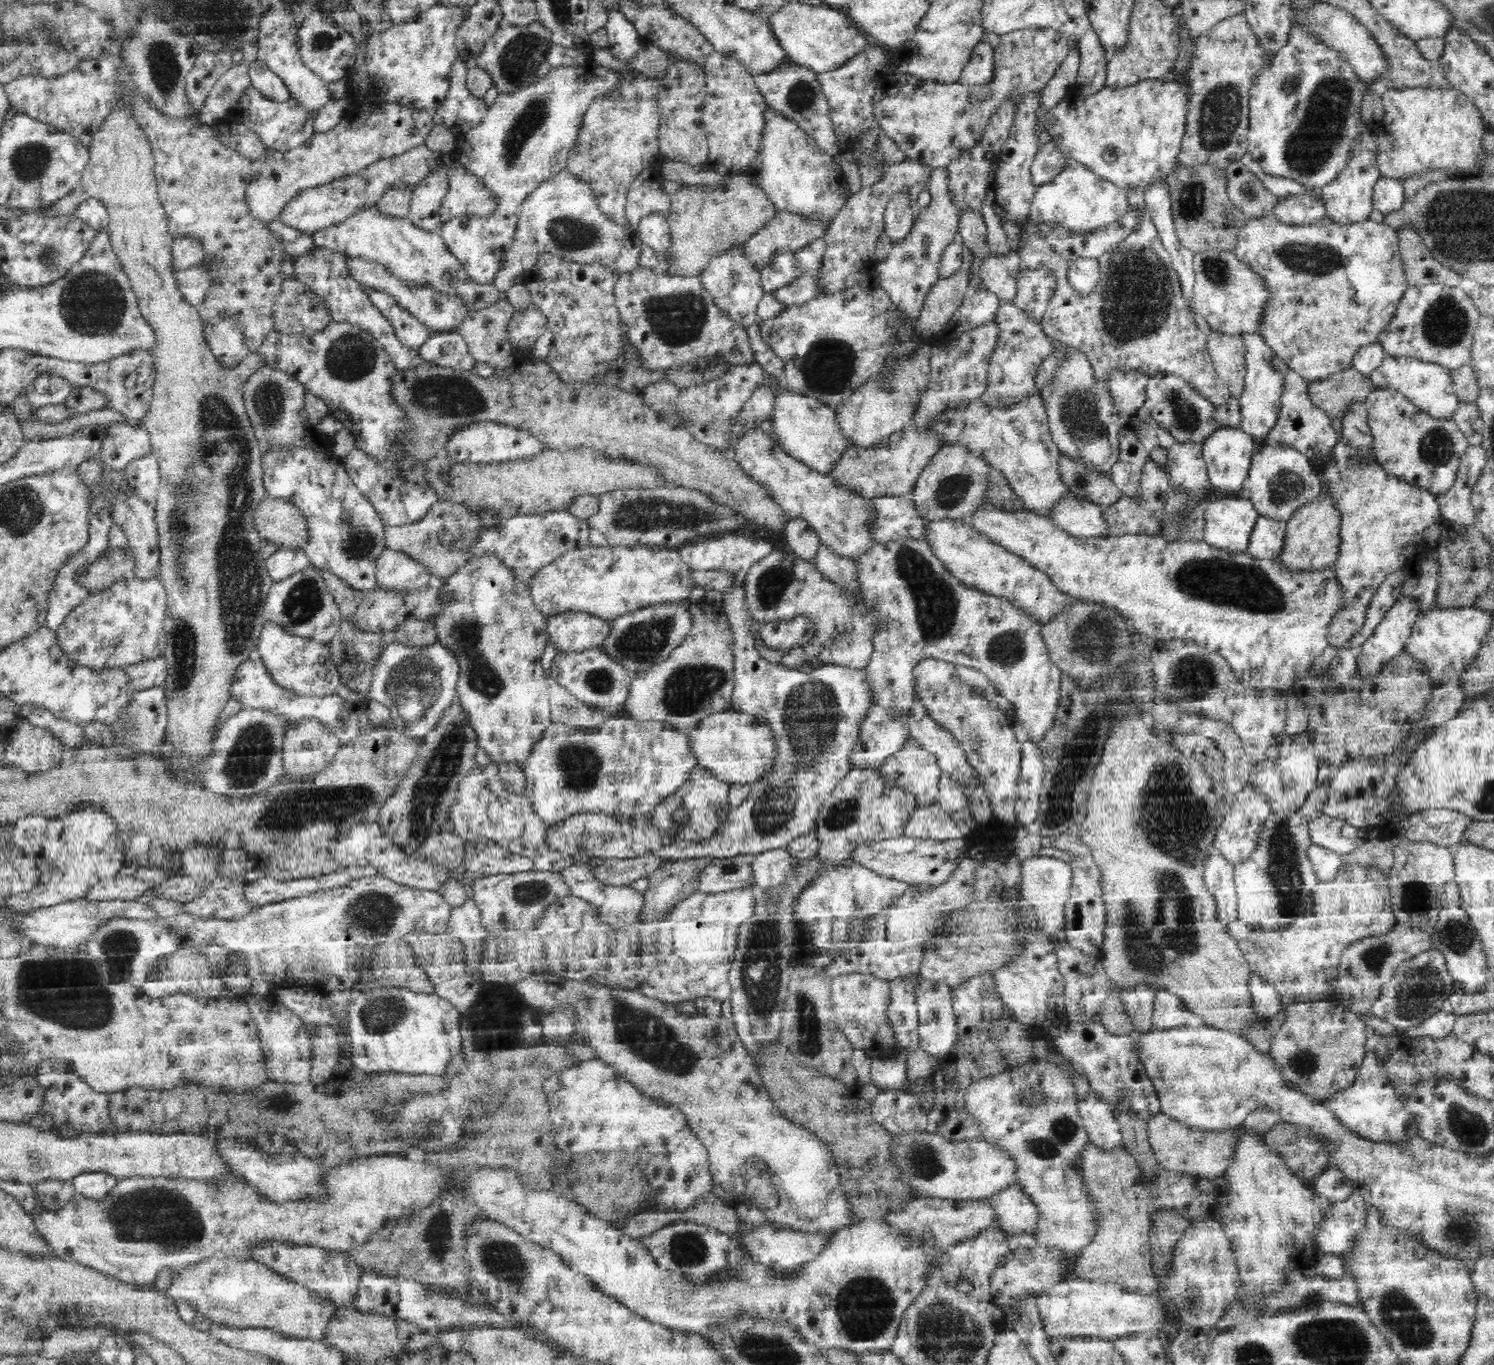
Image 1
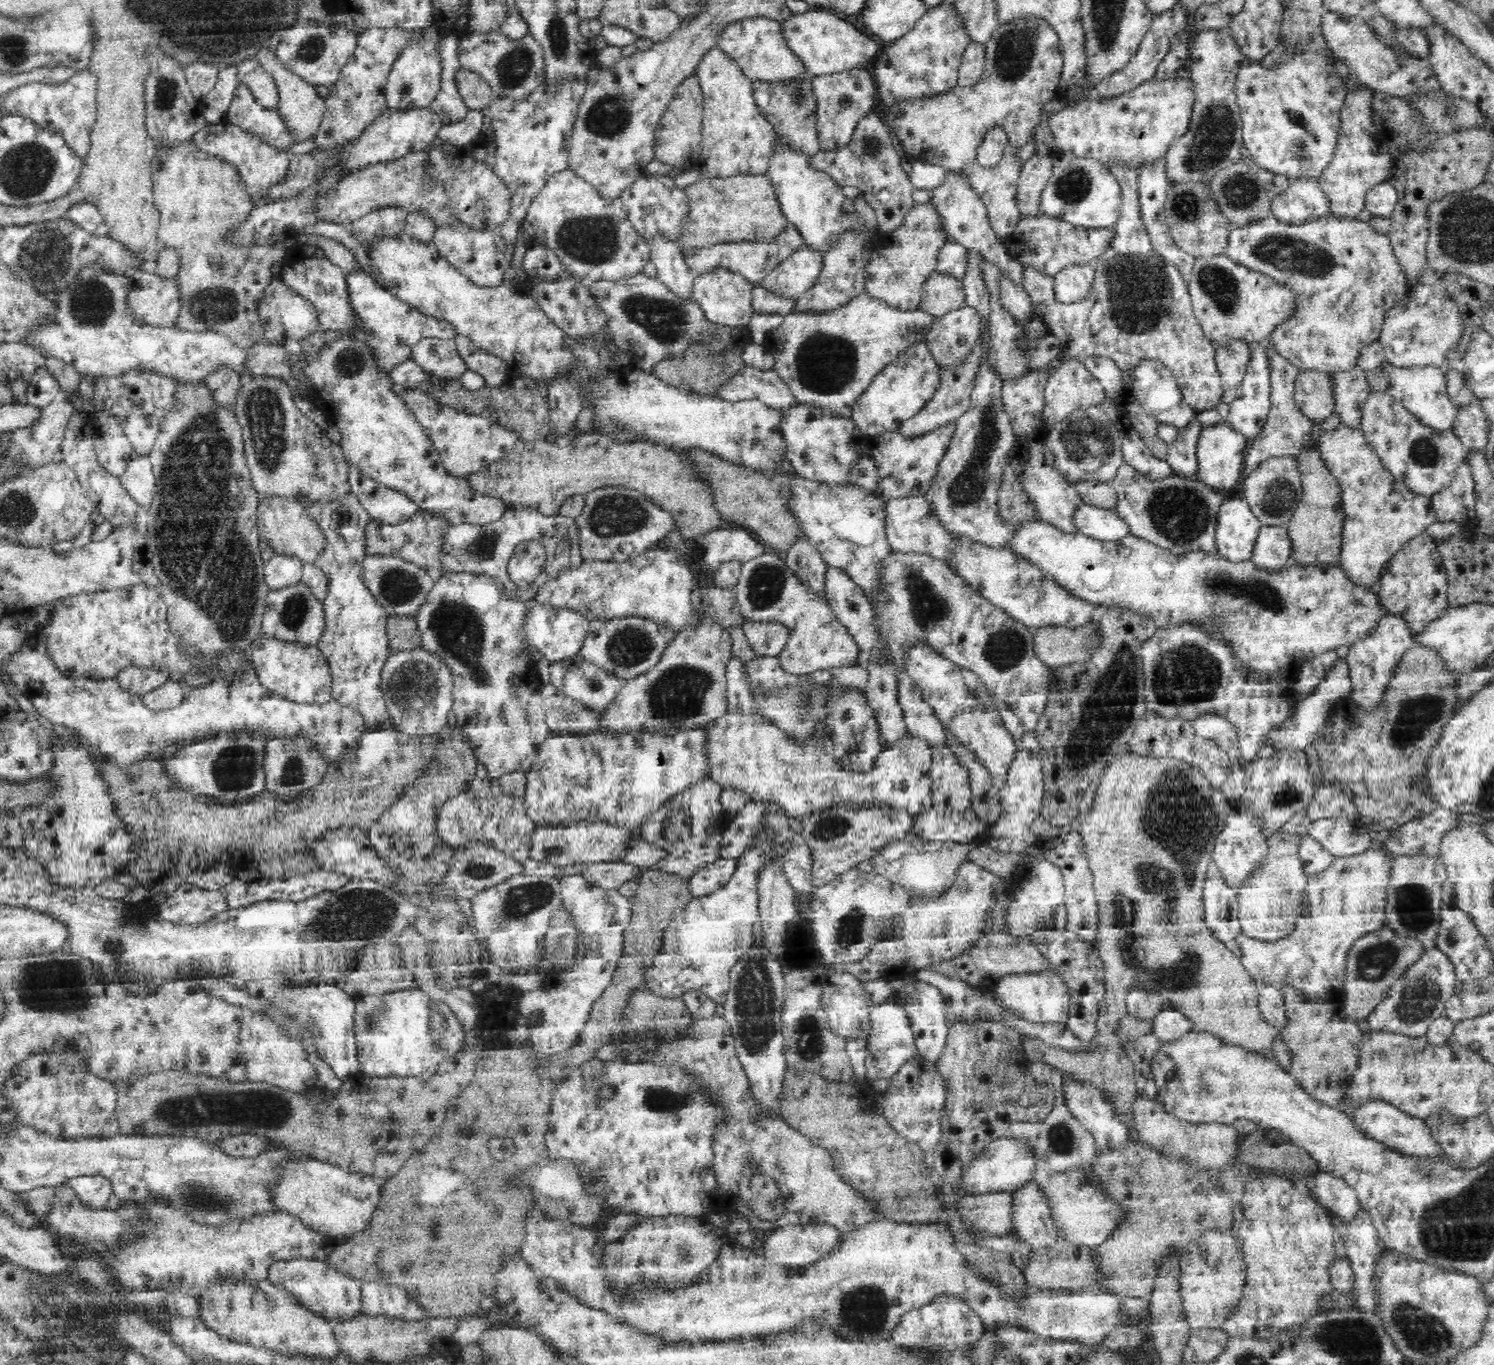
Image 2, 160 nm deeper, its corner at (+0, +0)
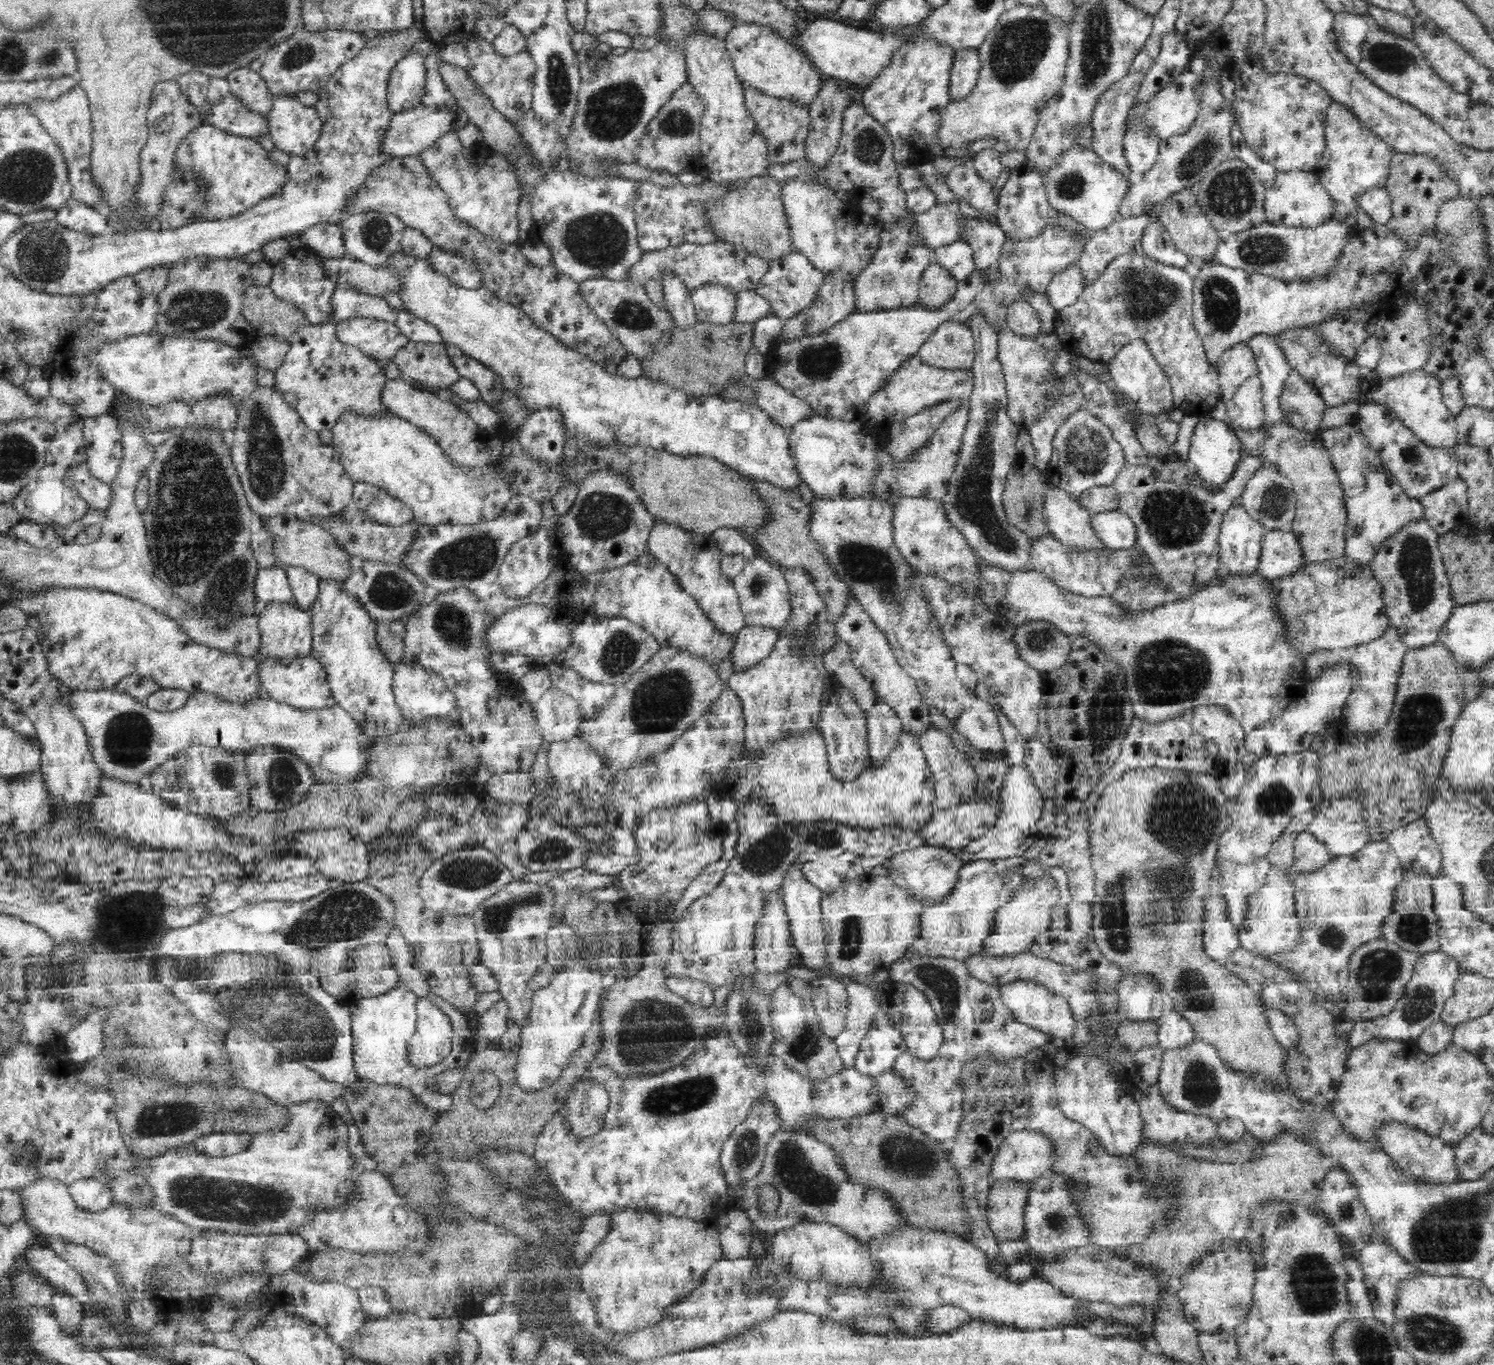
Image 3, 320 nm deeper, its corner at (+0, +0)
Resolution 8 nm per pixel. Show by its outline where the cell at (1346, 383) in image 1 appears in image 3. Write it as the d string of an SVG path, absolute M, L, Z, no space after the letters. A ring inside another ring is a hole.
M1296 370L1292 372L1286 380L1280 401L1292 427L1308 433L1317 433L1320 430L1322 416L1329 406L1313 381L1302 376L1302 373Z

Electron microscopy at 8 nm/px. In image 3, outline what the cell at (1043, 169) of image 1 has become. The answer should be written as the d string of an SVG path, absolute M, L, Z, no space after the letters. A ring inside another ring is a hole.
M1025 163L1019 169L1010 172L1009 179L1000 189L1000 212L996 222L1012 239L1027 239L1042 232L1052 221L1052 209L1048 202L1047 188L1042 171L1027 168Z

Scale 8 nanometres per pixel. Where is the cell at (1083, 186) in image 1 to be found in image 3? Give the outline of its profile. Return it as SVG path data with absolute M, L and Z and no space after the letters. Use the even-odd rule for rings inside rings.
M1067 148L1045 172L1045 185L1052 213L1066 215L1094 236L1119 219L1120 207L1129 190L1127 180L1092 148Z

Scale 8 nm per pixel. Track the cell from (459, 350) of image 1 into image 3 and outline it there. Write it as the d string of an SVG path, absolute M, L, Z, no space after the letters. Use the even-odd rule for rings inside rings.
M408 341L406 346L403 346L395 354L393 361L398 365L402 371L402 378L405 381L422 381L422 388L426 385L430 387L450 387L461 376L454 365L454 361L448 357L447 344L442 343L429 343L429 342L414 342Z

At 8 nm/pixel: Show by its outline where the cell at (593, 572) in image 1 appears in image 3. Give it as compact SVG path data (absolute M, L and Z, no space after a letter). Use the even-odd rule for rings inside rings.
M649 552L643 559L622 567L584 575L582 580L571 585L561 599L561 605L573 606L580 617L627 618L654 635L661 647L668 645L686 649L718 663L728 658L734 648L734 636L718 632L698 601L682 587L677 575Z

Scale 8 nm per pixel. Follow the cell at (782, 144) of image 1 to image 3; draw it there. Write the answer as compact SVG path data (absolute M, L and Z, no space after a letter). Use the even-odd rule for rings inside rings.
M803 176L787 178L782 182L781 193L793 250L806 255L824 274L846 269L846 273L856 278L877 251L884 226L875 217L858 213L852 202L842 202L833 188L818 180Z

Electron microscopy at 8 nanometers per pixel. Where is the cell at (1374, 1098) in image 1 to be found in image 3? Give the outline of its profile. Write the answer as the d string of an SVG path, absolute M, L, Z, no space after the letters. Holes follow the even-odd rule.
M1399 1120L1384 1121L1375 1128L1376 1140L1382 1149L1405 1173L1433 1184L1450 1184L1457 1176L1454 1149L1445 1140Z

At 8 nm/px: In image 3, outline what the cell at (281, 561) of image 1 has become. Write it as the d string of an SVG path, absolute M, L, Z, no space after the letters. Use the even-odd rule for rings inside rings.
M276 563L270 568L259 568L256 578L257 602L262 607L272 601L286 602L293 598L288 565Z

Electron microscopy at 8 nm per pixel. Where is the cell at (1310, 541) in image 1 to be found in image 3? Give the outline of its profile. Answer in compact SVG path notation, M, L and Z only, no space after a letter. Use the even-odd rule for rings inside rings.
M1232 421L1229 426L1241 439L1246 454L1261 454L1266 463L1276 464L1282 475L1292 481L1296 496L1292 531L1298 539L1305 563L1320 563L1345 557L1347 509L1344 490L1318 432L1308 433L1291 425L1277 425L1272 429L1264 427L1250 433L1236 427Z

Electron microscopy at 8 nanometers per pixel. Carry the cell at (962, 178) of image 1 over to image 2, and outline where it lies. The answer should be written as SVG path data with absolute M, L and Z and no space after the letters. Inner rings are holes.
M962 170L947 173L946 178L938 185L938 188L933 190L932 203L936 204L938 213L944 219L944 227L949 233L951 242L966 250L976 249L980 251L987 262L995 264L1002 273L1010 275L1016 283L1022 285L1020 262L1007 254L1003 239L1000 239L992 229L986 204Z

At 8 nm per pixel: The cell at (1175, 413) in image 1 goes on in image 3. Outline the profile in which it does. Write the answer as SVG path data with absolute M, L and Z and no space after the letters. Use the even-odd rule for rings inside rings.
M1133 340L1123 346L1120 352L1108 363L1110 375L1113 377L1116 390L1120 390L1130 396L1132 402L1142 413L1160 418L1162 415L1170 416L1177 408L1174 403L1172 383L1166 371L1160 367L1160 363L1153 357L1151 350L1143 340Z

